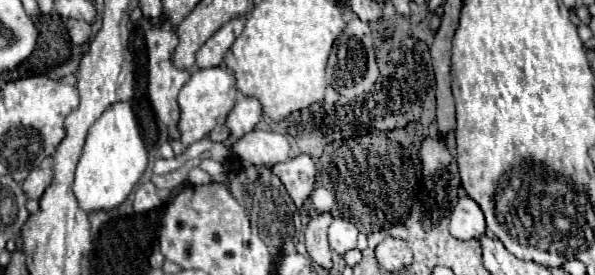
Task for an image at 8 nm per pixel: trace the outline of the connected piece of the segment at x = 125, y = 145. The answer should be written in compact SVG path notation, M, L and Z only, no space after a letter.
M119 102L117 106L105 110L105 114L89 128L85 148L75 172L73 194L81 210L85 210L87 214L119 208L143 176L145 168L147 150L143 146L135 114L131 110L131 104Z

